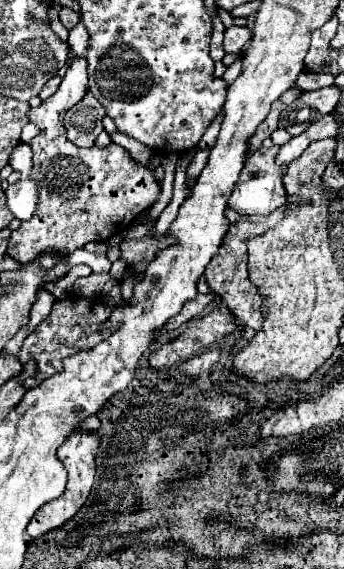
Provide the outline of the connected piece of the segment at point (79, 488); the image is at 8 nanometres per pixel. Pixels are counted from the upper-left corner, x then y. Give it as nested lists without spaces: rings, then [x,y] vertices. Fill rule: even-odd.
[[[82,432],[82,434],[70,434],[70,440],[64,442],[58,450],[58,460],[64,464],[64,468],[68,470],[68,484],[66,484],[66,490],[60,498],[44,504],[36,514],[34,518],[30,520],[28,524],[28,536],[32,540],[36,538],[42,538],[54,530],[58,530],[60,526],[64,526],[70,518],[74,518],[78,514],[78,510],[86,504],[86,498],[92,490],[92,484],[94,484],[94,474],[96,474],[96,462],[94,462],[94,452],[98,448],[100,440],[98,440],[98,434],[96,432]]]

